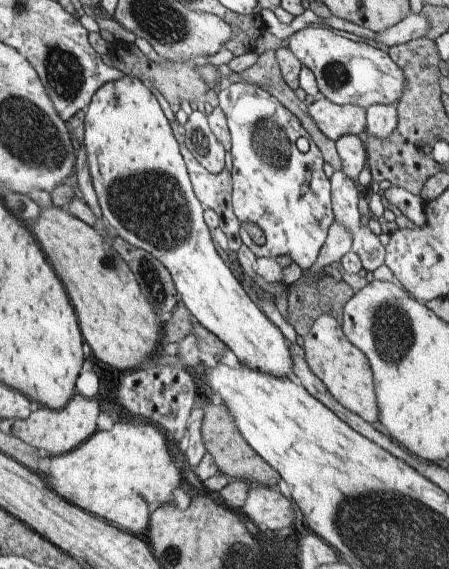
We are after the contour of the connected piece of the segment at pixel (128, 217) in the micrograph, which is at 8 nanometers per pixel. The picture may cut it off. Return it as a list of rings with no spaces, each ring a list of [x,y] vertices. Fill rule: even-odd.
[[[135,76],[104,83],[95,92],[86,109],[83,145],[87,148],[90,176],[102,217],[117,229],[120,238],[151,253],[171,272],[180,301],[187,306],[193,319],[219,337],[243,366],[276,378],[294,378],[290,342],[249,298],[215,248],[203,219],[205,208],[193,193],[185,160],[169,123],[157,96]]]

